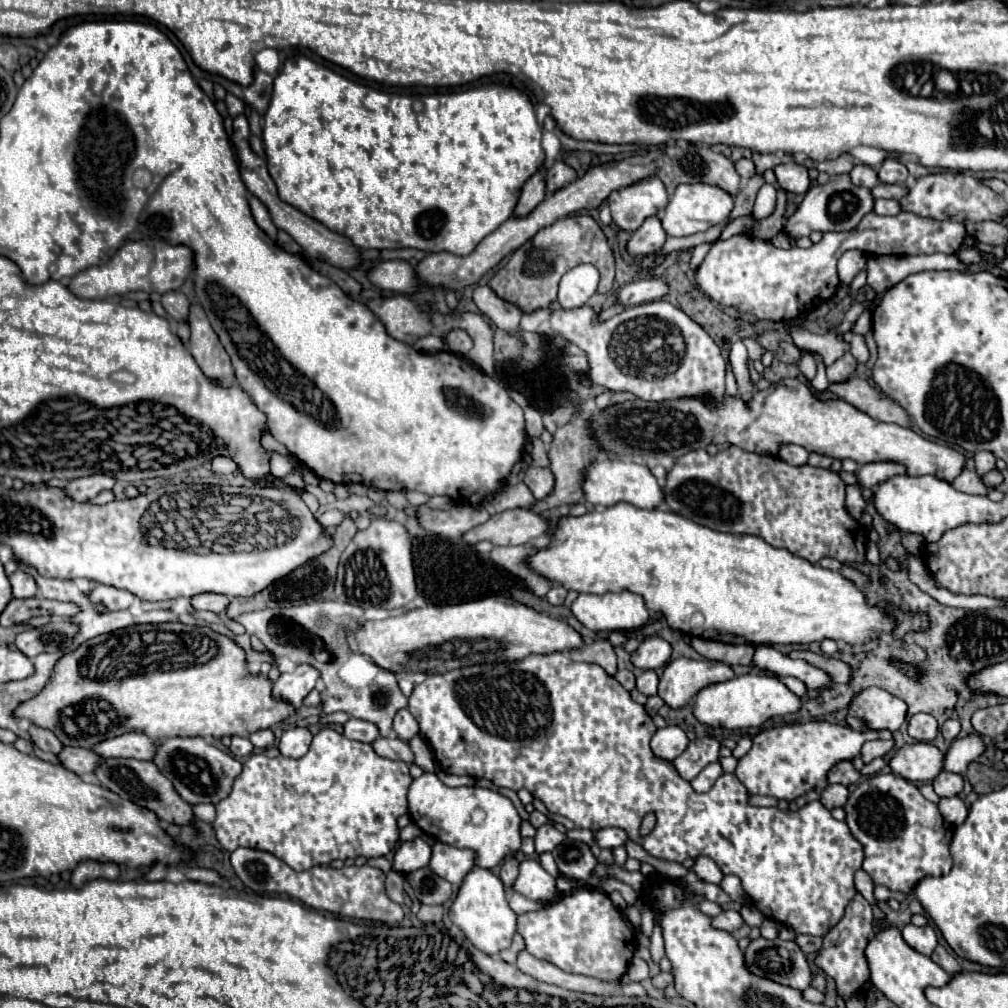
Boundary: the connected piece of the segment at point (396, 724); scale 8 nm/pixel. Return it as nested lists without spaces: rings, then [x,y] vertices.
[[[407,709],[397,711],[395,721],[393,721],[393,729],[397,731],[397,737],[403,739],[403,741],[409,741],[411,737],[415,737],[419,733],[419,725],[417,725],[415,717]]]

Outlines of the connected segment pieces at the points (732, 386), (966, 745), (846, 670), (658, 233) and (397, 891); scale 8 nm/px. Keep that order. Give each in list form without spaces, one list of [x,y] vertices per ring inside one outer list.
[[[729,359],[726,360],[726,377],[725,377],[726,394],[731,396],[738,395],[737,382],[732,372],[732,367]]]
[[[967,735],[961,739],[955,739],[951,743],[951,747],[945,753],[943,759],[943,769],[951,771],[951,773],[959,773],[965,775],[967,767],[971,761],[975,761],[979,755],[985,753],[985,743],[979,735]]]
[[[793,651],[789,657],[793,659],[805,659],[807,663],[827,671],[835,683],[851,683],[853,677],[853,667],[849,667],[849,663],[835,659],[835,657],[827,657],[827,655],[817,655],[813,651]]]
[[[653,215],[645,219],[645,223],[631,235],[629,253],[631,255],[653,255],[661,249],[665,239],[667,235],[665,235],[665,229],[661,227],[661,219]]]
[[[391,869],[387,873],[387,881],[385,881],[385,887],[387,887],[387,895],[391,901],[395,903],[403,903],[403,875],[395,869]]]

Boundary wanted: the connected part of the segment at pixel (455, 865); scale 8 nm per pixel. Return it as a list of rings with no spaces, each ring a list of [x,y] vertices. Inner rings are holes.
[[[447,843],[433,845],[433,857],[429,869],[453,885],[461,885],[465,875],[475,867],[475,851],[459,849]]]

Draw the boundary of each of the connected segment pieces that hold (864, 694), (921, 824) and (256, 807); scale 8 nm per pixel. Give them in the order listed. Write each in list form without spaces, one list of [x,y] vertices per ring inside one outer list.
[[[869,687],[851,699],[849,715],[861,717],[869,729],[895,731],[903,725],[907,709],[903,701],[891,695],[889,691],[879,687]]]
[[[887,773],[861,781],[849,795],[845,811],[851,833],[865,847],[863,869],[871,875],[875,885],[911,893],[923,877],[939,877],[951,871],[949,843],[953,825],[947,823],[937,805],[927,801],[907,779]]]
[[[325,727],[321,729],[315,737],[313,737],[313,743],[309,747],[309,751],[299,757],[299,759],[289,759],[289,757],[275,757],[275,759],[269,759],[267,755],[251,755],[249,761],[243,765],[243,773],[237,777],[235,785],[233,785],[233,791],[227,799],[223,799],[219,805],[217,805],[217,819],[213,821],[213,829],[215,829],[215,837],[217,841],[221,843],[223,849],[227,849],[229,853],[235,851],[237,847],[249,847],[249,849],[259,849],[259,851],[267,851],[267,853],[273,853],[275,857],[283,859],[291,869],[295,871],[303,871],[303,869],[311,869],[315,865],[329,865],[331,861],[335,859],[355,859],[359,855],[363,857],[383,857],[387,855],[399,841],[399,827],[397,827],[397,819],[401,815],[407,813],[407,791],[409,791],[409,785],[411,785],[413,777],[409,775],[409,767],[407,763],[401,763],[401,761],[391,761],[391,759],[385,759],[385,757],[379,757],[371,745],[365,745],[365,743],[359,743],[359,741],[351,741],[347,739],[343,733],[337,733],[335,729],[331,727]]]

